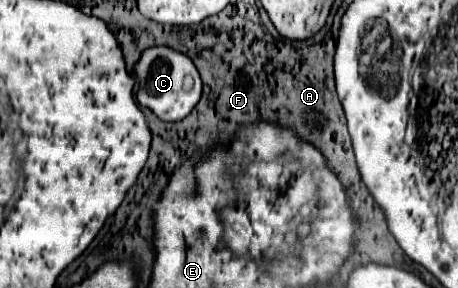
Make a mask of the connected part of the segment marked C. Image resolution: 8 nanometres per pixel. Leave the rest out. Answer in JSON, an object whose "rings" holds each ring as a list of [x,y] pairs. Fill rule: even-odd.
{"rings":[[[154,45],[154,47],[144,49],[132,69],[132,75],[138,81],[136,101],[142,107],[148,107],[162,121],[182,121],[194,109],[202,93],[202,81],[190,57],[166,45]],[[186,79],[192,79],[192,89],[184,89]]]}

